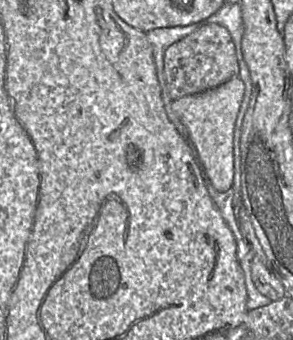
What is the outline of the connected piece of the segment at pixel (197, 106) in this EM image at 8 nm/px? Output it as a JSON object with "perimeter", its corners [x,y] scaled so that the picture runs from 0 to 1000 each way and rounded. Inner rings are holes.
{"perimeter":[[[802,224],[744,256],[635,279],[587,300],[594,335],[638,385],[638,406],[686,488],[693,526],[717,529],[751,565],[792,556],[802,500],[809,503],[816,415],[826,394],[826,359],[809,359],[809,350],[833,271],[833,241]]]}

